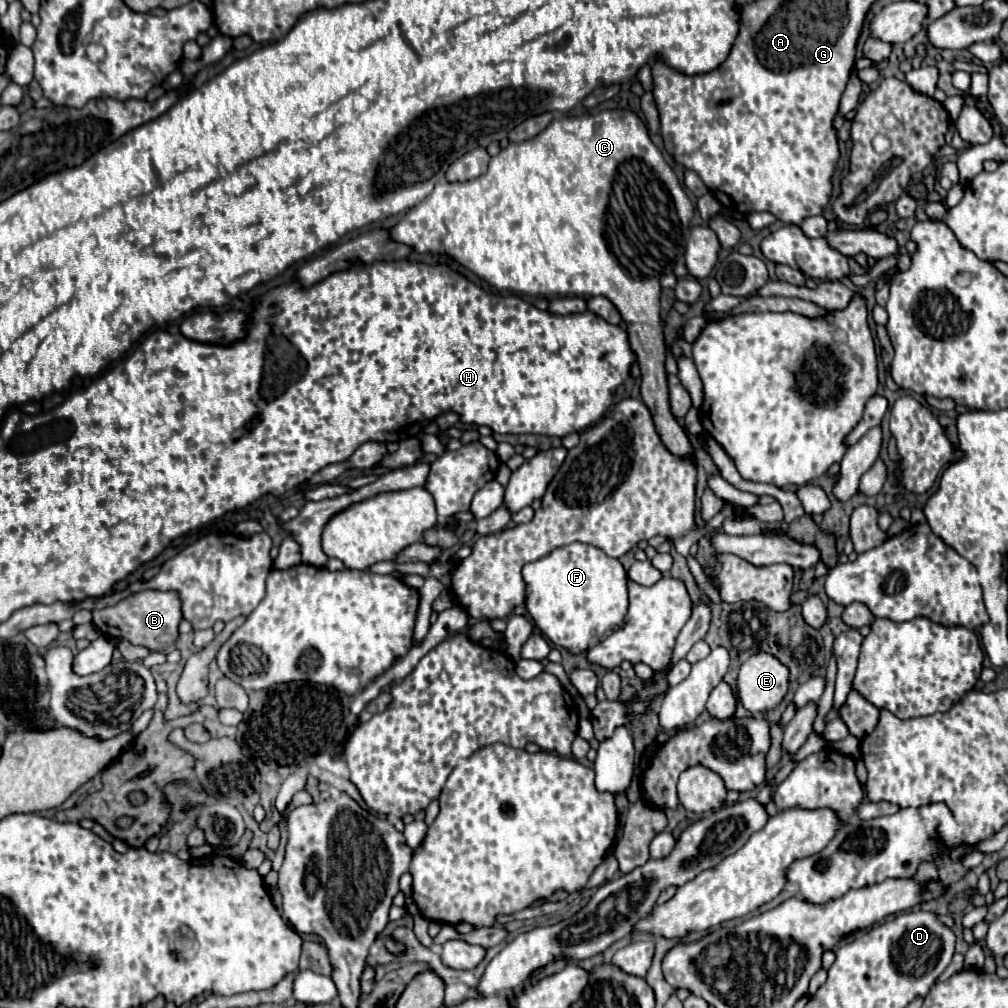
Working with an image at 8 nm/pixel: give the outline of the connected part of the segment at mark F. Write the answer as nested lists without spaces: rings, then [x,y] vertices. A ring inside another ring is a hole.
[[[573,542],[531,562],[523,568],[527,582],[527,610],[535,626],[555,644],[573,654],[587,652],[611,632],[627,614],[627,572],[617,558],[605,556],[601,548]]]

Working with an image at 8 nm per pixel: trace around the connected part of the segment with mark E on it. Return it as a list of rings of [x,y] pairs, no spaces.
[[[769,652],[747,658],[739,668],[737,692],[749,712],[769,712],[787,694],[789,670]]]

